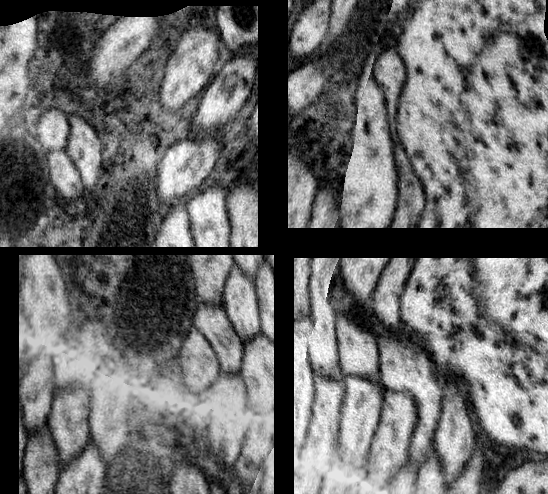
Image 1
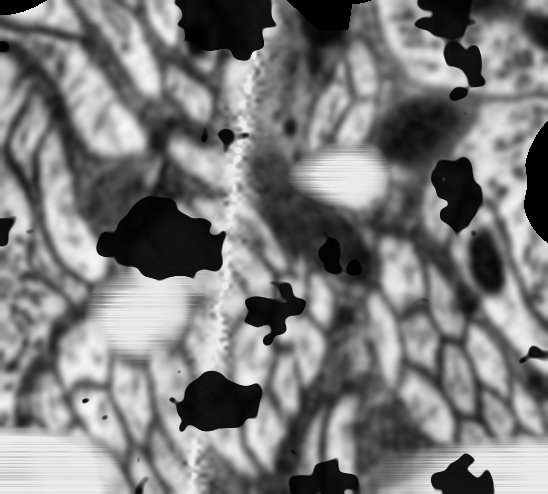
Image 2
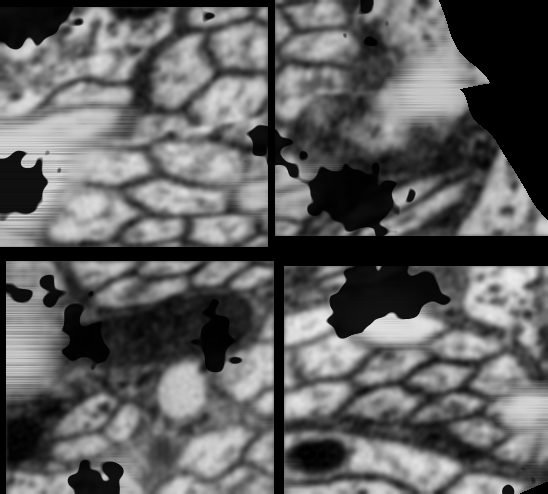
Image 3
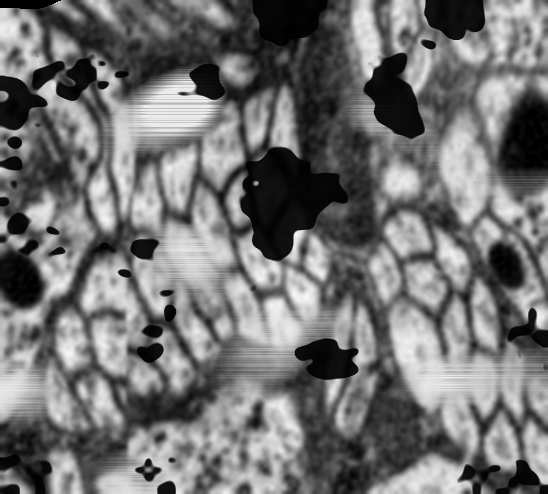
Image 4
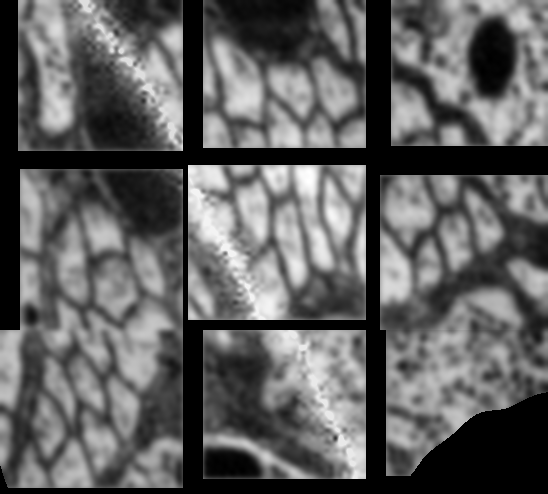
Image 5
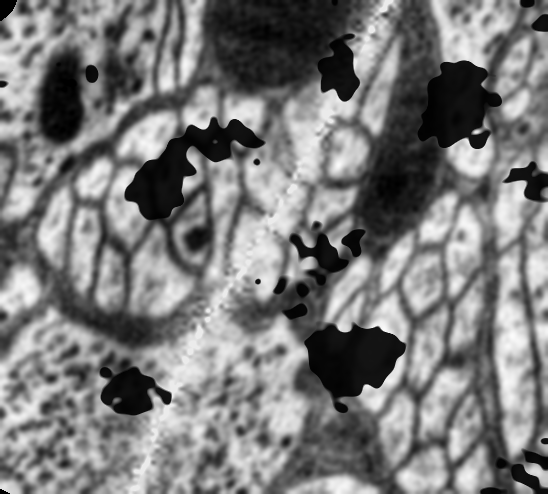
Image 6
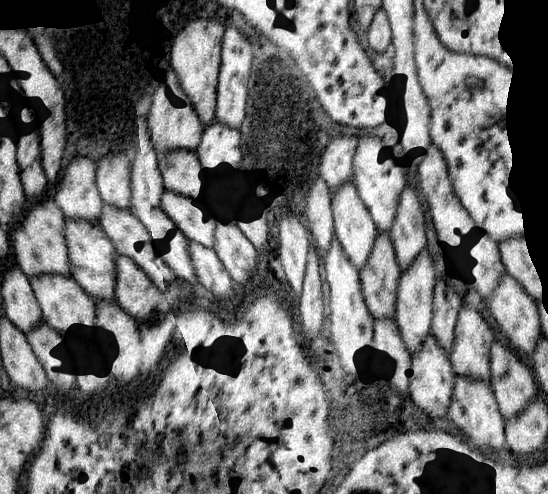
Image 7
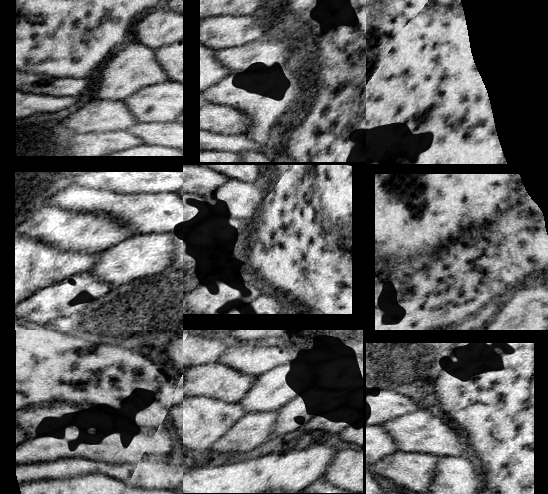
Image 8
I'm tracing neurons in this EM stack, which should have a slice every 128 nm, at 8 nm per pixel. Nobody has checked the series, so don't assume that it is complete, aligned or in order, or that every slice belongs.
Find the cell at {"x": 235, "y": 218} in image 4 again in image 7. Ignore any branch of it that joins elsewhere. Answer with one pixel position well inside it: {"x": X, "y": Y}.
{"x": 182, "y": 172}

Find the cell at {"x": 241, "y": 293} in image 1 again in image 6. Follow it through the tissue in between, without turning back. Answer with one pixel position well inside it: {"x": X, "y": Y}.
{"x": 351, "y": 152}

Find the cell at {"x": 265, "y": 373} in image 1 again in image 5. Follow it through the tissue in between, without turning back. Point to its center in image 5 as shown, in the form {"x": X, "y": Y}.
{"x": 255, "y": 211}

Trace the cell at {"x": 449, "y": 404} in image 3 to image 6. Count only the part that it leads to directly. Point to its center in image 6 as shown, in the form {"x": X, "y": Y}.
{"x": 469, "y": 422}

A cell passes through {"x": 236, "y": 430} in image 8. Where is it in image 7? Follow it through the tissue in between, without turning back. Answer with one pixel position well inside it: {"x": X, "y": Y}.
{"x": 408, "y": 234}

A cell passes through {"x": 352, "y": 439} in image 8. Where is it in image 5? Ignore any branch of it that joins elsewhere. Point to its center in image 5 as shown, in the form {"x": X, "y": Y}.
{"x": 48, "y": 430}

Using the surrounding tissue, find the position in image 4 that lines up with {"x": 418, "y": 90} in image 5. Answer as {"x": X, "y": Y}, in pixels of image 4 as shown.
{"x": 81, "y": 253}

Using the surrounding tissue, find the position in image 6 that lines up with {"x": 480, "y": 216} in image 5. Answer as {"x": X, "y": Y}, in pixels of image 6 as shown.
{"x": 55, "y": 243}

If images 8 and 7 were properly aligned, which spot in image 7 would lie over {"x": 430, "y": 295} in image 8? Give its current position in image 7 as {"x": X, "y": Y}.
{"x": 301, "y": 429}

